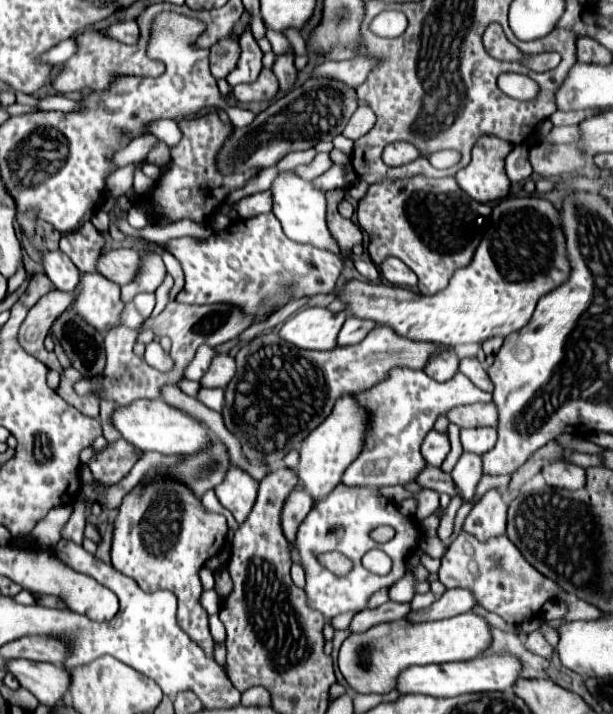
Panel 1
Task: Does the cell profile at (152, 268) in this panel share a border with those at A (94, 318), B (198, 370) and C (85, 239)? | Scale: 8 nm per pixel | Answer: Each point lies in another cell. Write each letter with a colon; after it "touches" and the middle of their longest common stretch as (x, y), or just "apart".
A: touches (120, 296)
B: apart
C: apart

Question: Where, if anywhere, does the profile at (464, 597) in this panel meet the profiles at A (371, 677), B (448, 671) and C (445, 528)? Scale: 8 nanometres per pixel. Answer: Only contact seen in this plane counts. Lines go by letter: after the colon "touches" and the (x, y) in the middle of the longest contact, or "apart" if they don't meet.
A: touches (437, 619)
B: apart
C: apart

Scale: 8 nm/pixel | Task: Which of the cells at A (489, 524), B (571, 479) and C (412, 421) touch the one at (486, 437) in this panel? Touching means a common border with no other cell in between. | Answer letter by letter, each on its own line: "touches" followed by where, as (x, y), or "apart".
A: apart
B: apart
C: apart

